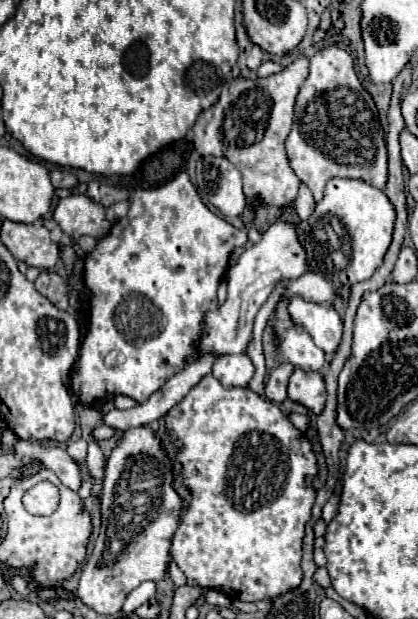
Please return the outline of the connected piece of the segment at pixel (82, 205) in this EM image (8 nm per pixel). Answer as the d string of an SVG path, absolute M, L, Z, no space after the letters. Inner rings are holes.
M86 194L62 198L52 218L62 232L74 240L80 236L106 236L110 232L106 210L100 204L94 204Z

